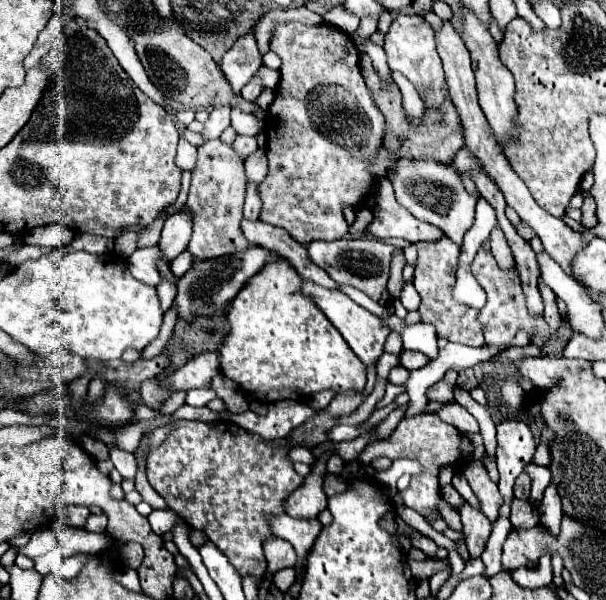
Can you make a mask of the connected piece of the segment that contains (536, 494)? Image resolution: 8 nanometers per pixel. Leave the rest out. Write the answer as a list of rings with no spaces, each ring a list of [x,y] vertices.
[[[534,463],[528,464],[524,472],[531,478],[531,492],[529,501],[538,509],[543,498],[543,493],[551,480],[551,472],[548,467],[538,466]]]

